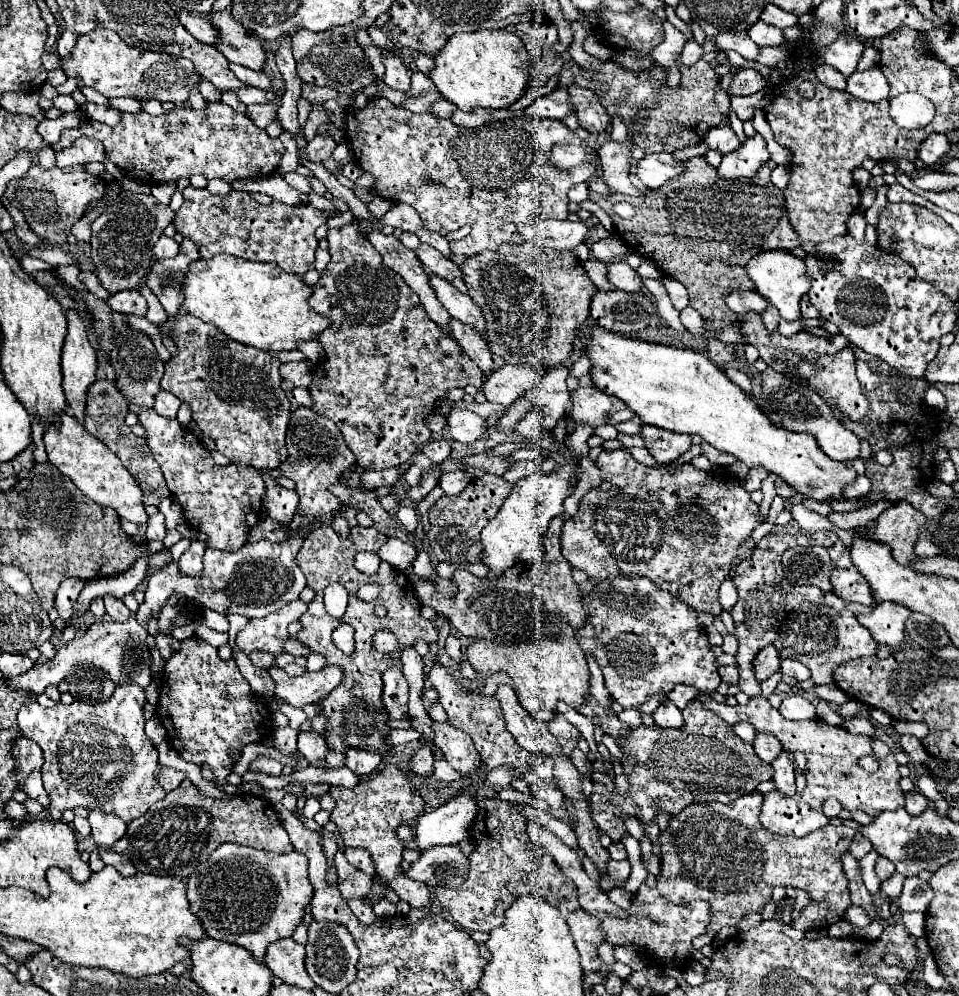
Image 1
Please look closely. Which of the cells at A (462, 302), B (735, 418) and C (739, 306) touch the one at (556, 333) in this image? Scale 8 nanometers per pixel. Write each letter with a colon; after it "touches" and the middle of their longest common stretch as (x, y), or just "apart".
A: touches (480, 313)
B: touches (578, 329)
C: apart

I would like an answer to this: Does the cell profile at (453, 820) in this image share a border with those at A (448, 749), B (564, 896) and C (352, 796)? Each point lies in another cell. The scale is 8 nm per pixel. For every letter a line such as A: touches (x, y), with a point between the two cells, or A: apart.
A: apart
B: touches (473, 817)
C: touches (416, 818)

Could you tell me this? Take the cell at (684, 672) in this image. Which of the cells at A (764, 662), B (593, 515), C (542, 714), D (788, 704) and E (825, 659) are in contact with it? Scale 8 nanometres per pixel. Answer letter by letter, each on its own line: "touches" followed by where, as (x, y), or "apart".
A: apart
B: touches (655, 586)
C: touches (579, 645)
D: apart
E: apart

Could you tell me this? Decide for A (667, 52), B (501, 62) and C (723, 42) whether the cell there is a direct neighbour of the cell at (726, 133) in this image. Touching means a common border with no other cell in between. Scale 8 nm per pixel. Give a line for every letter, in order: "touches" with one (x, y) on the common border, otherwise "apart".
A: apart
B: apart
C: apart

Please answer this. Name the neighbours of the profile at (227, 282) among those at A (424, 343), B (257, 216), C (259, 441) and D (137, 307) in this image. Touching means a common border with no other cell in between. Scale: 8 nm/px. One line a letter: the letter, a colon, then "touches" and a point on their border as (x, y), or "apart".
A: touches (319, 313)
B: touches (253, 260)
C: touches (226, 334)
D: apart

